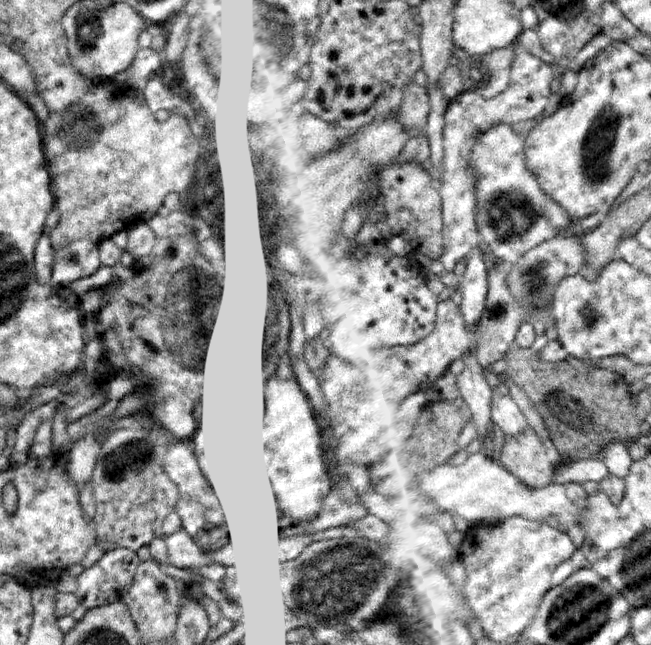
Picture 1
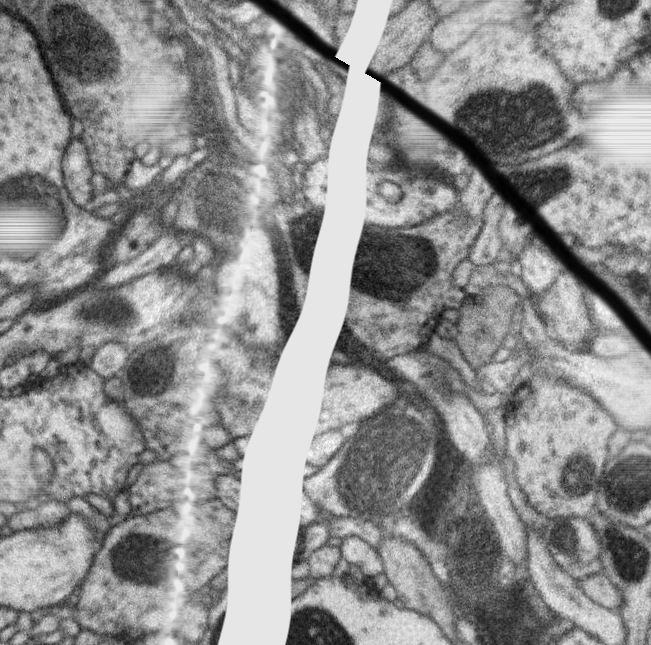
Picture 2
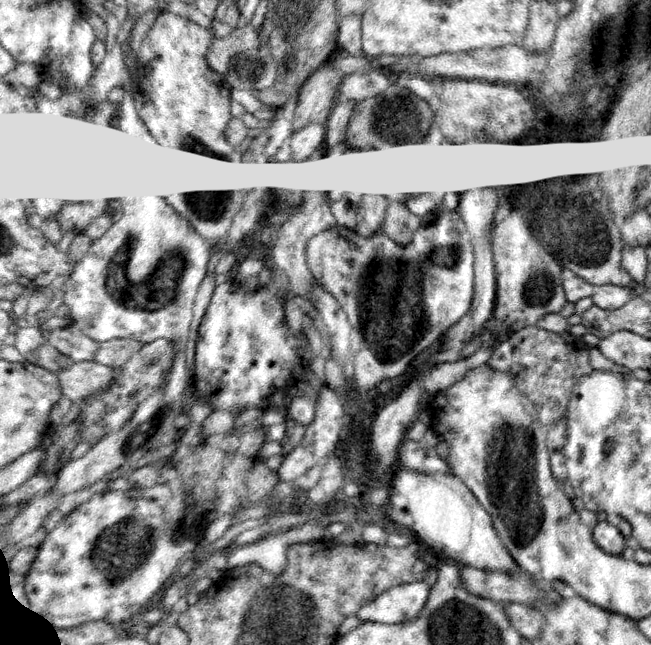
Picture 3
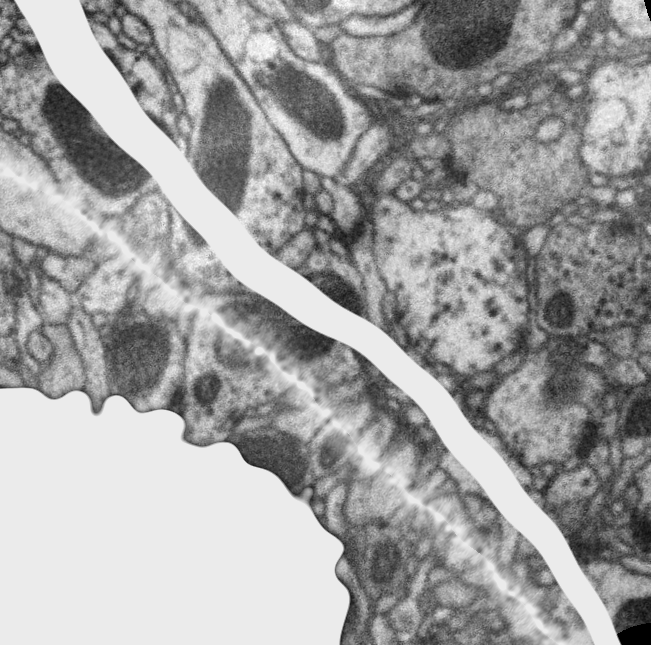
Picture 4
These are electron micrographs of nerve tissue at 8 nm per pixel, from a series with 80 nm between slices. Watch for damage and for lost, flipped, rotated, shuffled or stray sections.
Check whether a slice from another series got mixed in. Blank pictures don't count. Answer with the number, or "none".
none

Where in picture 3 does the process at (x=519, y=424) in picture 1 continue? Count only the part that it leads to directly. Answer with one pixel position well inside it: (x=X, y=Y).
(x=305, y=140)

